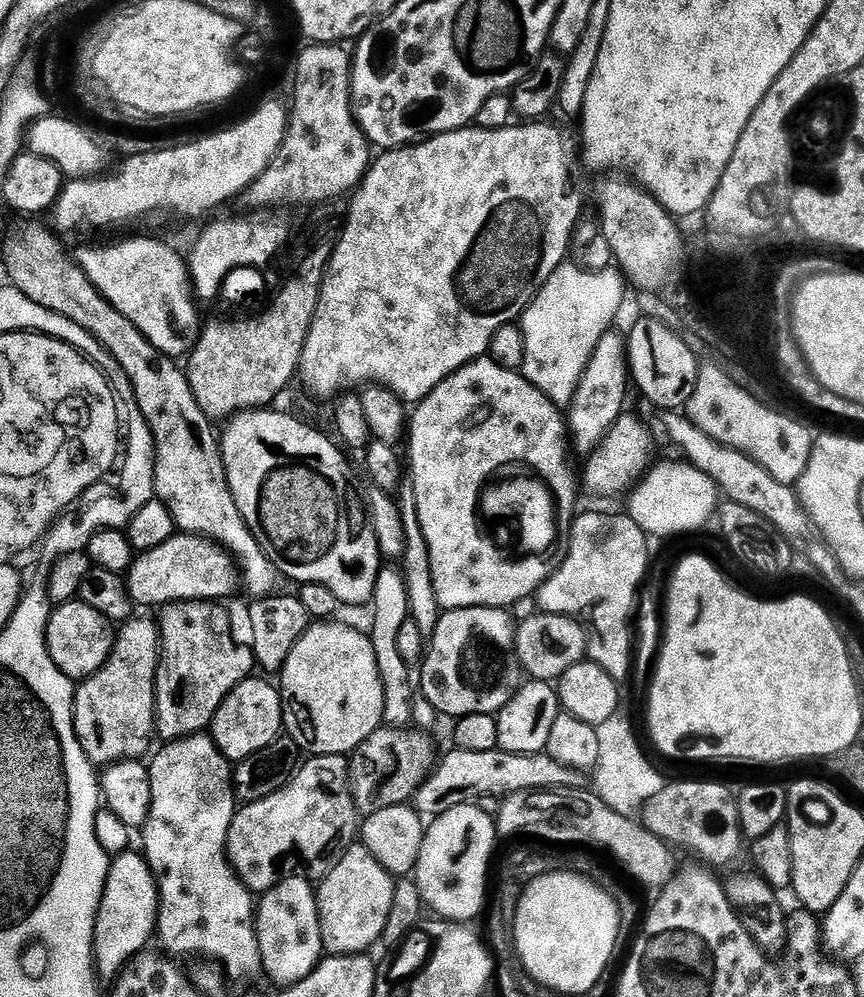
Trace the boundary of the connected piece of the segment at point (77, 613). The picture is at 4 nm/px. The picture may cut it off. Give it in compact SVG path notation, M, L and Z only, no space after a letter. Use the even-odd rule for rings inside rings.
M82 599L55 605L48 617L48 648L50 658L72 681L83 682L108 663L114 643L114 624Z

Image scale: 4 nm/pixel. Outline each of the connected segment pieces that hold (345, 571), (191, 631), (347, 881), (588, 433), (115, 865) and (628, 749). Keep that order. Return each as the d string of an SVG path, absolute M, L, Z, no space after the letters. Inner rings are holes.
M253 410L251 412L239 413L231 422L225 423L224 436L219 437L220 454L224 458L224 473L230 486L230 494L246 522L246 526L254 534L254 538L259 542L261 550L268 553L268 560L272 567L276 569L281 577L289 576L296 580L297 585L301 584L321 584L331 590L339 598L341 605L347 604L368 604L375 594L375 582L382 567L382 555L380 553L378 538L370 523L369 513L366 511L365 501L362 499L362 492L355 488L348 481L348 464L344 461L344 456L339 443L331 444L322 433L316 428L311 428L308 424L303 424L300 420L295 420L292 416L287 416L284 412L272 412L273 410Z
M183 600L180 603L165 604L159 609L158 627L160 629L160 640L162 643L162 656L159 668L156 669L156 731L155 735L160 736L164 742L171 742L173 740L182 740L186 736L194 736L203 733L205 729L212 723L212 719L216 717L216 712L222 706L222 702L229 694L239 686L241 682L249 679L253 675L254 669L253 653L247 647L240 647L236 644L234 638L231 636L231 630L228 626L225 613L216 609L217 605L212 602L205 602L202 600Z
M363 846L349 848L342 858L342 862L338 862L338 866L334 866L334 870L330 870L330 874L319 881L316 888L325 953L334 956L354 956L367 953L368 947L375 940L379 941L384 935L384 927L387 924L387 918L390 917L391 903L394 902L395 888L392 875L380 865L378 858L374 858L374 854L370 854L368 848Z
M611 328L599 339L585 372L576 382L570 412L566 414L569 439L573 449L576 448L582 456L591 455L595 451L624 412L622 408L628 383L627 341L622 332L620 334L616 331Z
M139 853L115 857L109 865L107 886L95 924L95 960L97 975L103 981L117 979L127 964L140 954L158 928L160 893L156 877Z
M616 711L608 720L597 725L599 765L595 773L596 790L603 805L620 816L633 817L639 813L640 807L662 792L666 780L646 760L624 712Z

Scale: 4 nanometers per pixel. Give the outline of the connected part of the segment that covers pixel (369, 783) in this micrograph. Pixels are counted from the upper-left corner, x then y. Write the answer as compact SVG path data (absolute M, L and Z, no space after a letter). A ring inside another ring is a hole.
M381 726L351 755L350 779L361 815L369 816L390 805L409 803L434 770L438 753L431 738L412 731L401 733L399 729ZM380 776L386 779L383 784L378 779Z

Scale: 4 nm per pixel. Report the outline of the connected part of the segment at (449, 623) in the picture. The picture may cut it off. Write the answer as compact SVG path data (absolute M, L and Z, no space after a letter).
M456 609L443 611L440 616L439 622L437 622L437 626L435 628L434 633L428 640L428 648L434 651L434 666L432 666L432 688L436 686L436 682L434 682L434 672L436 672L436 662L440 660L442 662L442 666L444 666L444 674L442 676L446 676L446 678L442 678L442 682L444 680L448 680L450 678L450 691L447 692L438 692L436 688L430 692L428 690L428 695L424 697L425 703L427 705L431 705L432 707L436 708L438 711L448 714L452 716L451 718L460 719L463 716L468 716L470 713L486 713L488 715L495 715L499 713L501 709L505 707L508 703L504 701L504 697L498 697L494 694L494 690L490 690L484 688L478 690L472 686L469 681L466 681L462 678L462 670L464 669L465 659L469 656L469 648L470 644L474 642L476 632L468 632L468 628L476 628L476 624L456 624L456 620L460 620L460 616L456 616Z

